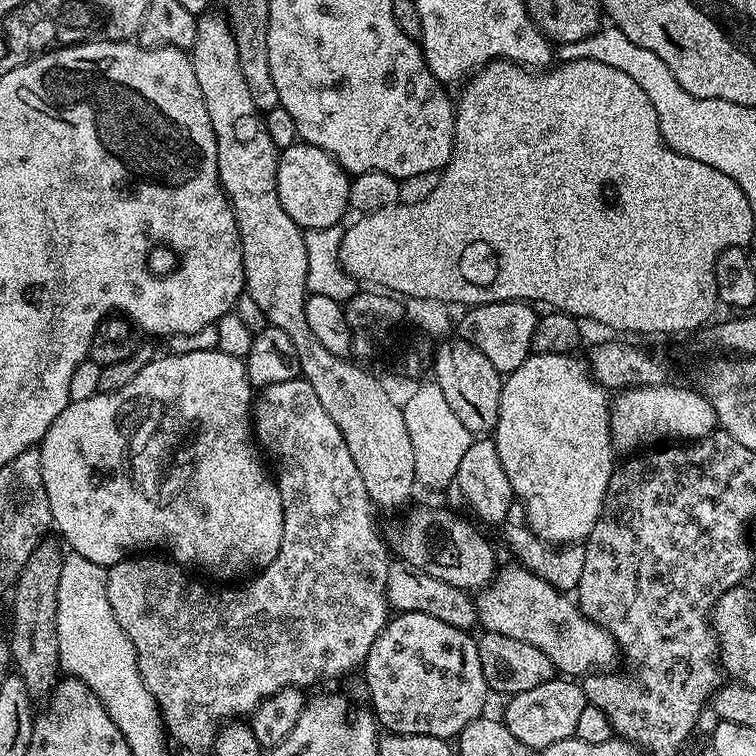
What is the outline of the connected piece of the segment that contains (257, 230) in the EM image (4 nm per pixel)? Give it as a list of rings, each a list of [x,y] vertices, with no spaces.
[[[209,10],[197,15],[196,38],[190,55],[194,78],[198,78],[198,86],[202,90],[202,102],[206,102],[206,114],[210,114],[210,126],[214,126],[220,188],[230,202],[242,242],[246,295],[257,303],[263,319],[271,327],[282,330],[282,334],[294,342],[294,350],[298,350],[300,359],[300,376],[307,384],[314,386],[314,394],[318,394],[322,410],[326,410],[326,414],[330,414],[334,421],[334,426],[338,426],[350,450],[350,458],[354,458],[354,466],[358,466],[358,474],[362,474],[362,482],[366,482],[366,494],[370,494],[373,505],[377,509],[400,508],[411,498],[412,488],[417,487],[414,442],[410,442],[410,430],[406,430],[404,410],[386,395],[379,375],[371,376],[366,369],[351,364],[351,359],[330,354],[330,350],[326,350],[326,346],[314,338],[314,330],[310,330],[310,325],[306,323],[306,302],[310,293],[307,286],[308,256],[304,232],[296,225],[294,218],[282,210],[282,202],[278,198],[280,152],[267,132],[265,117],[250,98],[250,86],[246,86],[246,74],[242,74],[242,66],[238,62],[238,46],[234,46],[234,34],[223,12]]]

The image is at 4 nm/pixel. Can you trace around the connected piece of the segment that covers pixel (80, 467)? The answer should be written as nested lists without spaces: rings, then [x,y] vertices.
[[[208,349],[199,350],[197,353],[163,355],[153,358],[136,375],[134,382],[126,382],[122,390],[97,392],[82,402],[69,402],[66,410],[62,410],[58,418],[54,418],[50,430],[46,430],[44,439],[38,445],[38,451],[42,466],[42,482],[46,486],[46,498],[50,502],[52,523],[55,531],[58,530],[64,535],[63,543],[65,545],[68,543],[72,547],[69,549],[75,555],[90,558],[90,562],[95,564],[111,566],[133,554],[140,554],[145,550],[159,550],[181,566],[187,566],[189,569],[197,568],[198,571],[205,572],[216,580],[224,580],[220,582],[236,582],[274,562],[278,546],[282,546],[284,521],[282,498],[254,439],[254,389],[244,369],[244,360],[231,357],[230,354]]]

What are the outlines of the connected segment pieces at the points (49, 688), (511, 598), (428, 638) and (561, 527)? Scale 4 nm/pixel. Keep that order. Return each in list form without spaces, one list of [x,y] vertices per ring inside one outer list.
[[[51,538],[42,540],[14,582],[16,594],[12,600],[9,657],[34,700],[47,699],[60,680],[56,622],[58,579],[64,554],[63,551],[60,552],[61,545],[57,544]]]
[[[515,566],[516,568],[501,567],[497,571],[495,580],[486,588],[480,589],[478,595],[475,597],[476,611],[478,613],[478,620],[481,625],[489,632],[497,632],[498,634],[506,634],[506,638],[518,638],[518,642],[527,642],[529,646],[538,646],[538,650],[542,650],[542,654],[546,654],[546,658],[550,658],[550,662],[556,667],[557,673],[564,678],[583,678],[589,674],[599,674],[601,672],[611,672],[617,667],[616,663],[621,663],[622,653],[616,639],[606,631],[602,626],[595,624],[590,618],[586,618],[580,612],[580,605],[576,603],[571,595],[560,592],[554,586],[550,586],[550,582],[546,582],[542,578],[538,578],[527,568],[523,566]]]
[[[402,612],[389,619],[383,630],[378,634],[378,638],[374,638],[374,646],[370,646],[370,654],[364,659],[362,665],[364,684],[368,687],[369,701],[367,700],[367,703],[370,705],[381,729],[398,735],[432,735],[434,738],[448,740],[449,738],[459,737],[465,726],[485,715],[484,703],[487,702],[488,696],[490,697],[490,689],[482,674],[482,662],[478,662],[476,640],[468,636],[471,635],[465,629],[455,628],[450,626],[450,622],[442,622],[442,618],[434,618],[430,614],[422,614],[421,612]]]
[[[538,352],[528,356],[526,362],[522,362],[522,366],[518,366],[518,370],[507,373],[500,386],[498,422],[494,433],[498,458],[502,458],[502,470],[506,470],[506,478],[510,478],[513,497],[524,506],[524,512],[528,515],[528,524],[534,530],[534,534],[538,534],[538,538],[542,538],[547,544],[557,546],[579,544],[587,540],[590,530],[594,530],[594,522],[598,522],[598,518],[602,514],[608,483],[618,464],[618,453],[614,447],[614,412],[610,407],[610,396],[608,400],[609,389],[596,383],[592,379],[585,361],[583,359],[575,360],[576,358],[572,354],[563,356],[562,354],[542,354]]]

